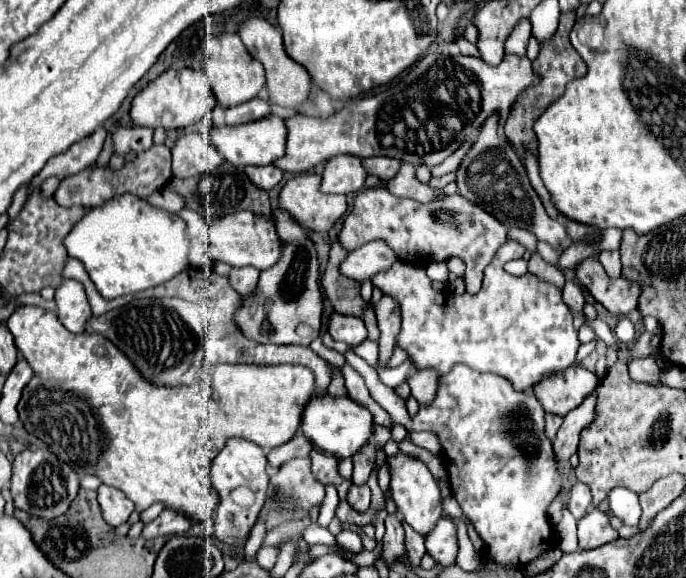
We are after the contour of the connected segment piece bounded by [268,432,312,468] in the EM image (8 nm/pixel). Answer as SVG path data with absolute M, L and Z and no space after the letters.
M296 432L296 436L290 442L282 444L282 446L278 446L274 450L268 450L268 462L270 462L270 466L278 468L278 466L282 466L284 462L288 462L292 458L308 456L310 450L312 450L312 444L304 438L302 432Z

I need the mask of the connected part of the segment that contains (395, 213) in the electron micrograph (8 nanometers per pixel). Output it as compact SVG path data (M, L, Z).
M370 188L356 196L354 208L344 220L340 244L344 250L352 252L366 242L384 240L398 254L400 260L422 264L460 256L466 262L466 292L476 294L482 286L484 268L492 260L494 252L508 240L506 230L508 228L500 224L494 216L490 216L478 204L466 200L460 194L446 196L438 202L422 204L410 198L398 198L386 188Z

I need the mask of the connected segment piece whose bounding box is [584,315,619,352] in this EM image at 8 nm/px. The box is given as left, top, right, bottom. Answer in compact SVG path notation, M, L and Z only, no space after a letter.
M584 315L584 324L590 326L596 332L597 337L603 340L606 344L614 347L616 352L619 351L619 347L616 343L617 338L603 320L598 317L590 320Z

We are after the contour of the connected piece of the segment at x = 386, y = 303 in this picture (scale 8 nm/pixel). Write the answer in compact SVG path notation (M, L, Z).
M382 296L382 300L374 306L378 316L378 328L380 328L380 346L378 346L378 364L386 368L386 364L392 358L392 350L396 346L398 330L400 330L400 314L398 306L392 298Z

